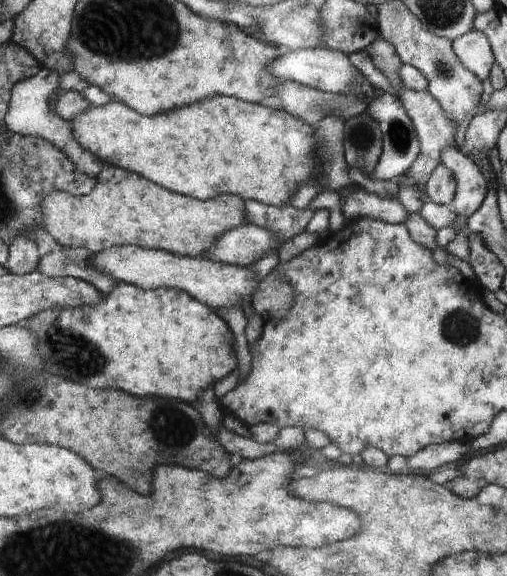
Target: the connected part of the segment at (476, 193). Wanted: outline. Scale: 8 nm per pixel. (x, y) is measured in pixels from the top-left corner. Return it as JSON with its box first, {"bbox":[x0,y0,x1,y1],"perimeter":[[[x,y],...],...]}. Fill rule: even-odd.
{"bbox":[440,144,488,217],"perimeter":[[[456,144],[448,145],[440,157],[441,163],[453,172],[457,184],[451,207],[456,214],[469,217],[482,206],[488,191],[487,179]]]}

